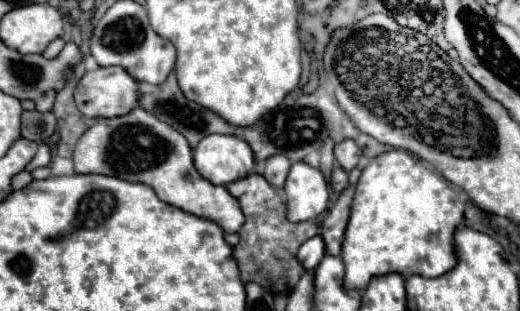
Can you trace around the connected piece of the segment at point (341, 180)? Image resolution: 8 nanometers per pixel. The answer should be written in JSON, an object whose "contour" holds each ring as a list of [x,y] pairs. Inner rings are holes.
{"contour":[[[335,167],[335,169],[333,169],[333,175],[331,175],[331,187],[333,187],[333,191],[341,193],[347,185],[349,185],[347,173],[345,173],[341,167]]]}

